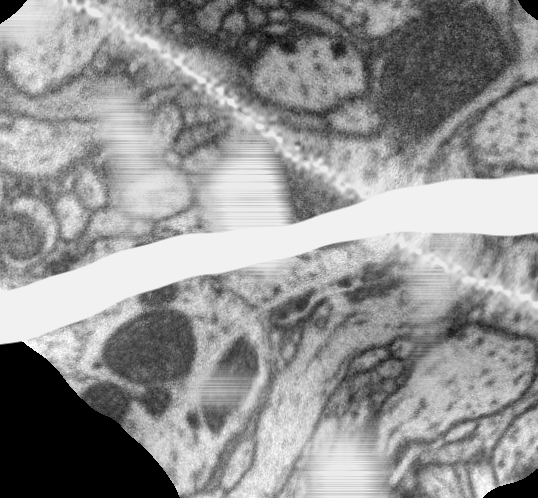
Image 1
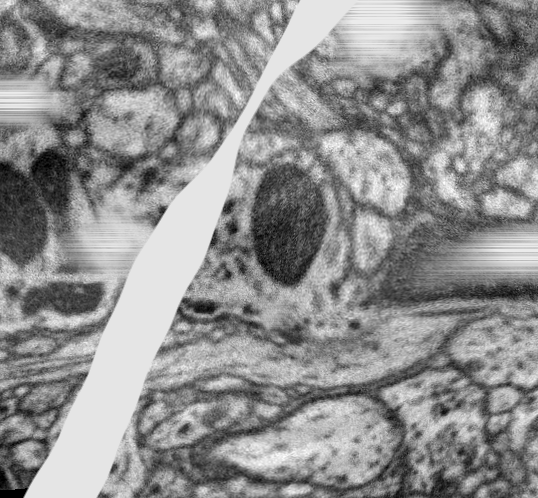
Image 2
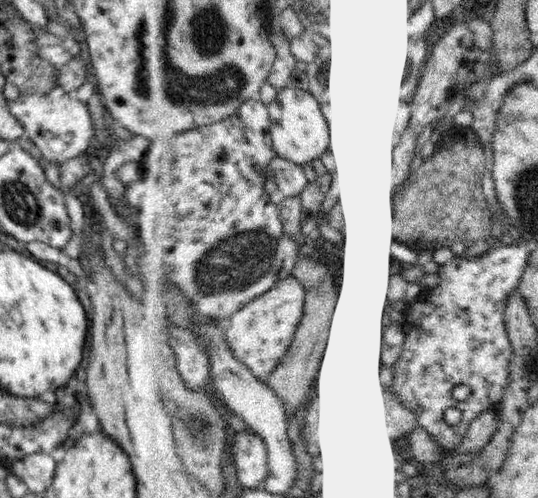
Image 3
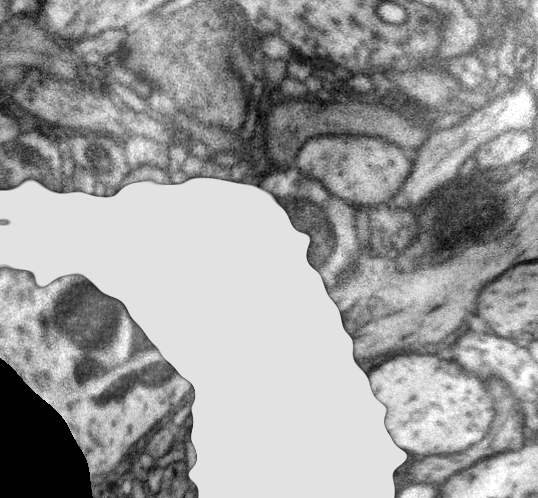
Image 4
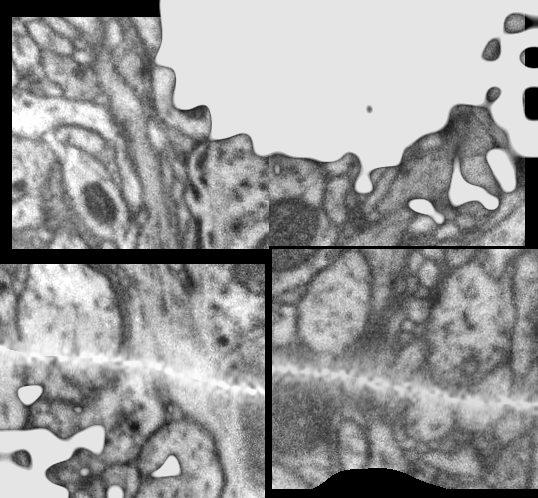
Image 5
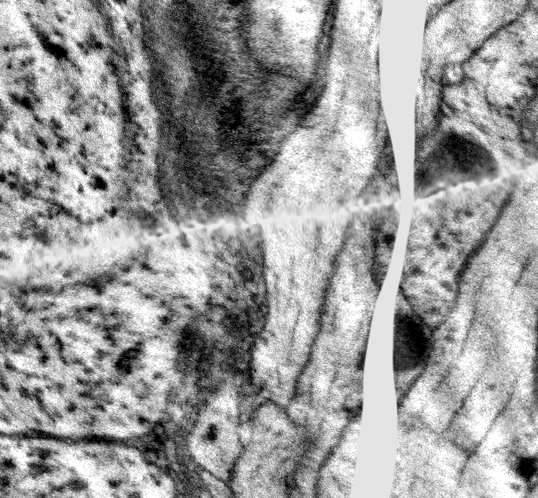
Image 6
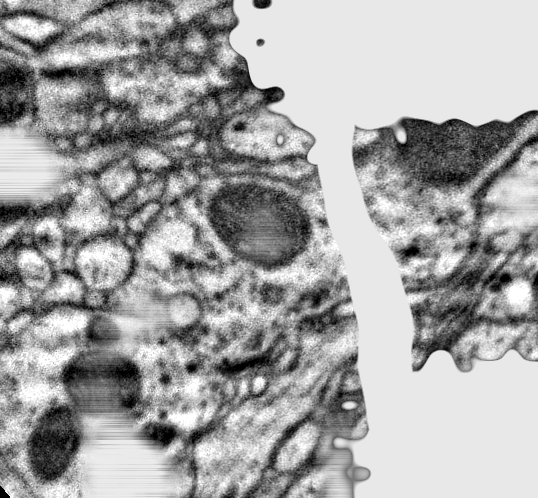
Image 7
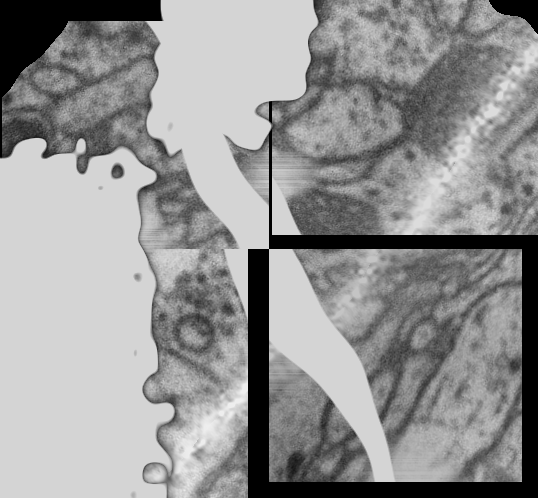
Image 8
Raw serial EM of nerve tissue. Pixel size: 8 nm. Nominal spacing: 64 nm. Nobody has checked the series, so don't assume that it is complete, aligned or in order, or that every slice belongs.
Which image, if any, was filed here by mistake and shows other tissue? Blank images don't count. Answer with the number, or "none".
6

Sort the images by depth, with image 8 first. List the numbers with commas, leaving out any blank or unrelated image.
8, 7, 1, 2, 5, 4, 3

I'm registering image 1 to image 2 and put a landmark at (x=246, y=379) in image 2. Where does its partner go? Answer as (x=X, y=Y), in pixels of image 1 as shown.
(x=368, y=347)

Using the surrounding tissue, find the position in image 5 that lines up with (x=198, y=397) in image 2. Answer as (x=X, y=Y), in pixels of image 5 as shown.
(x=109, y=181)

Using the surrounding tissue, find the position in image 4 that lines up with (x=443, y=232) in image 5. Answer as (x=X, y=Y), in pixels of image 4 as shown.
(x=246, y=46)

